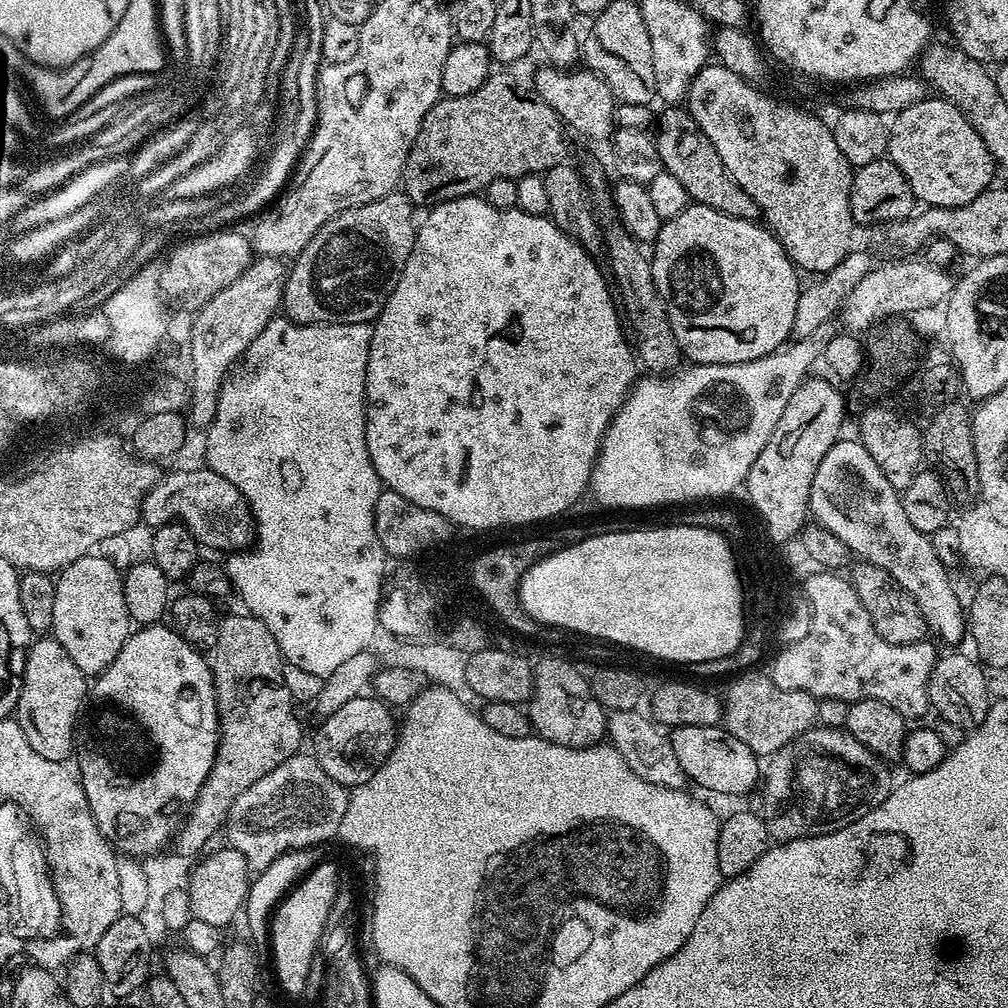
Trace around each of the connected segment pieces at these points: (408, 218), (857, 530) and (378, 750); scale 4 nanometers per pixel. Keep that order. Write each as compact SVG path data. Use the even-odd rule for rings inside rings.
M393 190L387 196L378 198L374 202L366 202L357 208L346 210L342 214L338 214L330 222L326 222L326 226L322 226L322 230L318 230L318 234L314 234L314 238L310 238L310 242L305 248L299 249L296 265L291 265L290 271L287 273L287 284L284 286L284 296L282 308L286 313L287 319L294 324L366 324L375 321L380 311L386 306L388 296L392 293L392 288L398 282L398 278L402 274L402 270L406 266L406 258L410 258L410 250L416 241L416 224L412 222L412 211L414 205L403 191Z
M841 438L835 446L822 458L818 466L818 474L814 474L814 482L810 490L810 502L808 503L811 515L815 523L820 524L830 534L842 538L842 542L851 550L853 555L860 555L869 564L877 565L886 570L895 581L900 582L903 589L911 594L918 602L918 608L923 614L931 633L944 642L956 646L967 633L967 619L964 604L950 580L949 569L940 560L937 550L931 539L925 533L914 530L914 526L906 518L906 510L902 510L900 501L901 493L890 482L886 482L886 474L878 470L878 462L870 458L859 439Z
M375 695L355 696L346 702L346 706L334 710L334 714L323 717L321 724L324 725L316 732L314 759L334 782L345 786L355 786L374 778L396 745L398 720L392 715L393 709Z

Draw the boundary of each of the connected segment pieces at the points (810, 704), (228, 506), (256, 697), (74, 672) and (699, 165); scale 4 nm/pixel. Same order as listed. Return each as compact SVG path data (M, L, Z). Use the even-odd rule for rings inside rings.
M744 674L736 680L728 688L728 693L723 693L722 703L724 705L724 718L722 721L723 727L730 733L734 738L738 738L738 742L746 742L746 746L750 746L750 750L754 753L757 758L767 758L775 754L778 750L782 750L782 746L786 746L794 738L798 738L804 732L808 732L817 723L817 697L811 696L809 692L803 692L802 690L782 690L776 685L767 675L764 676L750 676L754 674Z
M207 466L192 468L189 472L168 472L159 477L156 485L144 493L140 507L143 523L159 526L179 522L190 530L197 545L217 548L223 554L244 550L253 543L256 525L246 498L222 474Z
M251 614L244 616L228 616L219 621L216 630L216 647L210 656L212 665L212 681L216 687L216 705L220 719L220 741L214 758L214 766L206 778L200 791L200 797L187 809L182 823L174 837L177 857L196 858L208 848L210 838L225 827L230 806L234 806L234 798L242 794L242 790L250 790L258 778L270 774L274 766L282 766L291 756L301 751L300 739L304 732L300 729L300 720L296 717L298 711L290 690L286 690L283 654L279 650L278 642L264 623Z
M55 638L33 639L24 659L24 681L14 718L20 724L22 734L26 734L26 742L30 742L42 758L61 762L69 759L67 756L76 740L76 723L80 720L80 711L83 708L85 711L89 692L90 684L84 672L74 666L70 654L62 650Z
M668 106L663 110L665 112L661 116L659 114L656 132L654 131L654 141L663 171L674 174L674 178L682 182L689 201L705 204L743 220L759 221L760 207L756 205L754 198L750 198L750 194L746 194L746 190L742 190L742 186L738 186L738 182L734 182L730 170L722 166L722 158L718 158L718 150L714 150L710 138L702 134L700 127L686 114L685 109Z

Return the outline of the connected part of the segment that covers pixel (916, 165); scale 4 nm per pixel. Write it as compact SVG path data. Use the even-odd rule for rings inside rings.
M943 98L914 102L895 114L890 124L886 156L902 170L917 201L929 208L957 208L974 202L978 194L993 187L992 175L998 172L978 130Z

